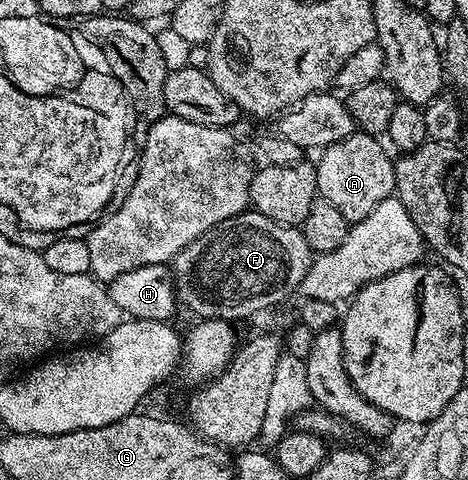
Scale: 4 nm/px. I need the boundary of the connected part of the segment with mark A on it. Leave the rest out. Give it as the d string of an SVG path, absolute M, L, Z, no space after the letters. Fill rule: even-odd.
M354 133L324 148L320 152L321 160L316 160L318 196L335 205L349 225L363 221L363 217L367 217L379 201L390 198L396 192L395 159L385 152L386 144L381 142L378 136Z

